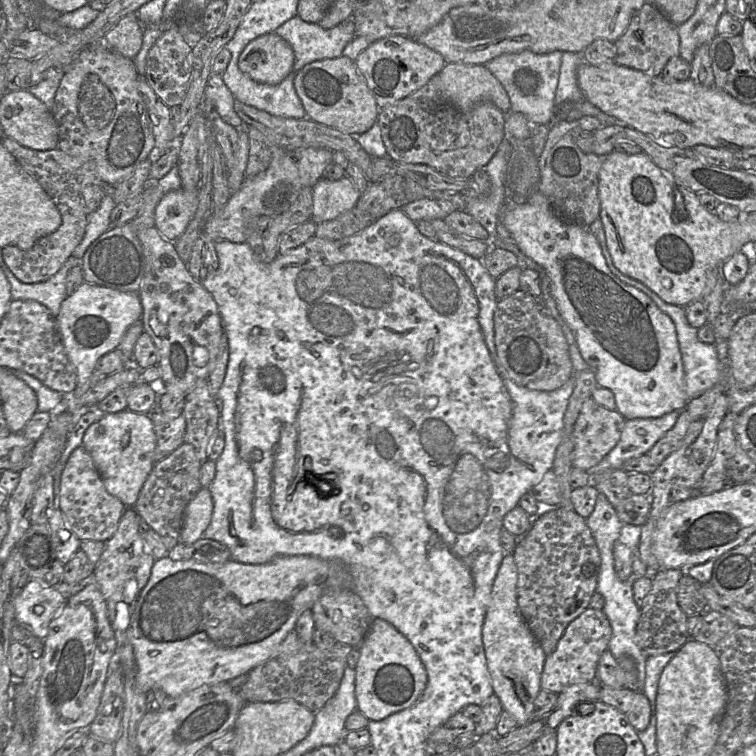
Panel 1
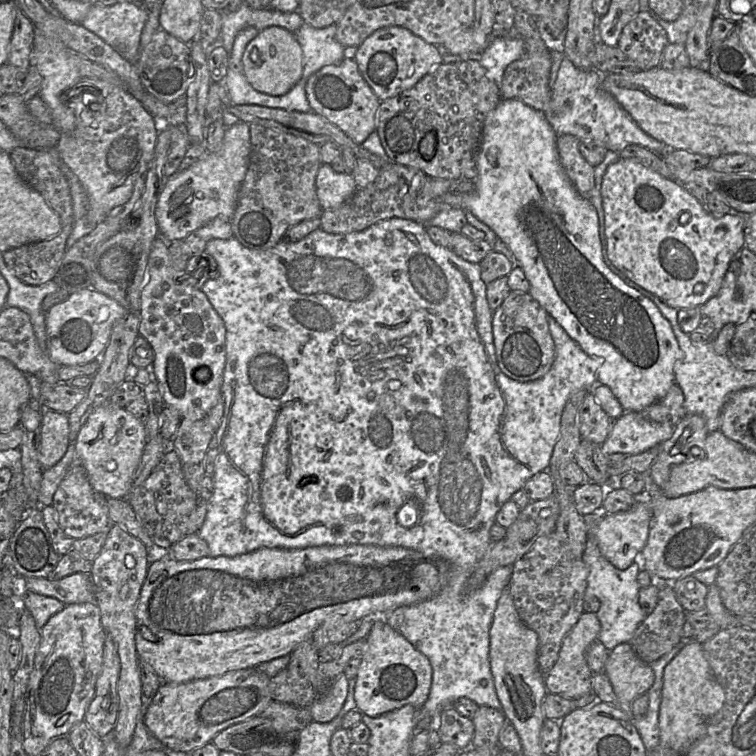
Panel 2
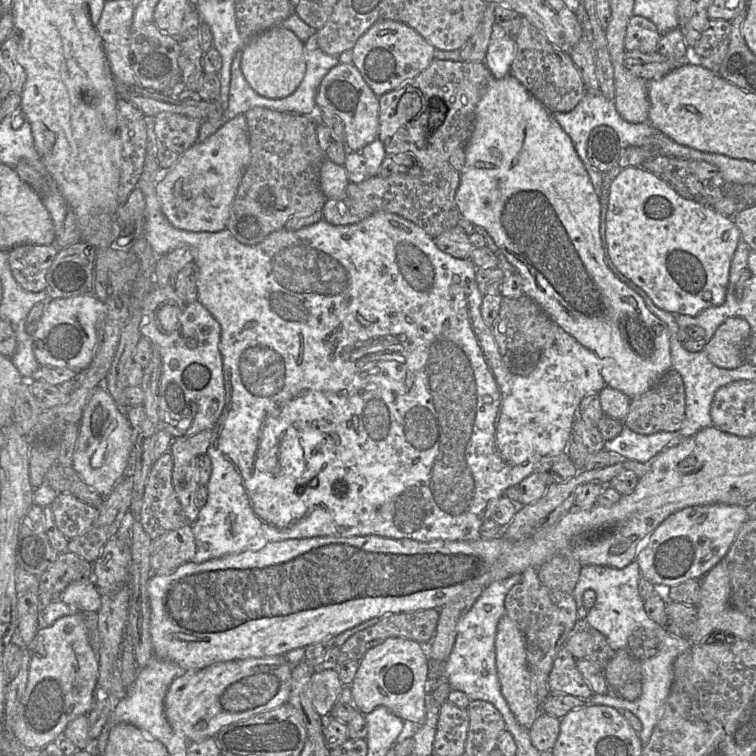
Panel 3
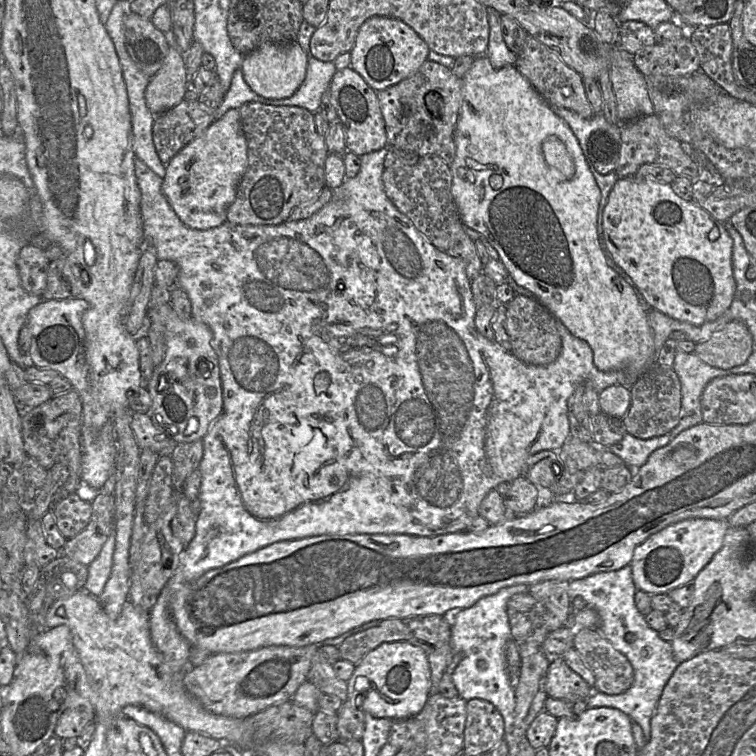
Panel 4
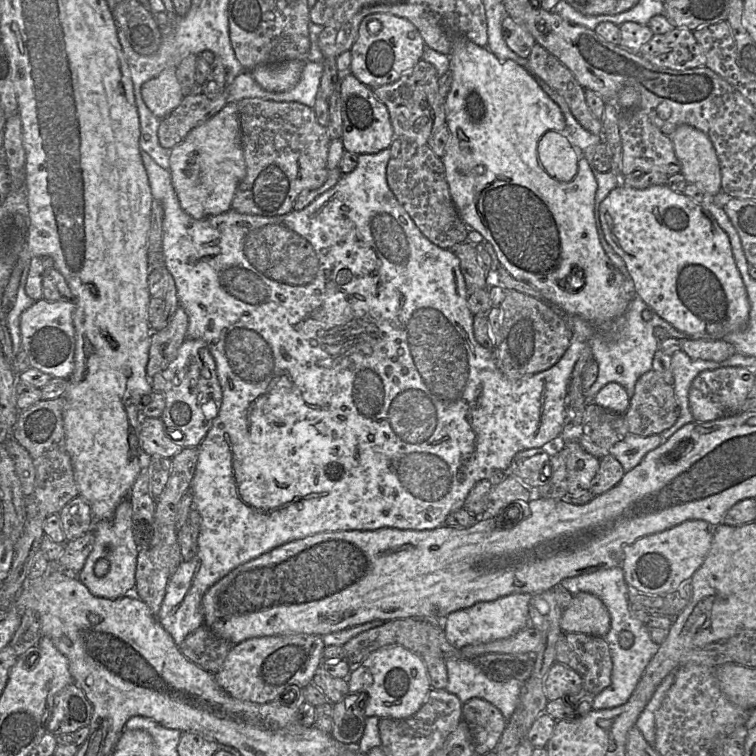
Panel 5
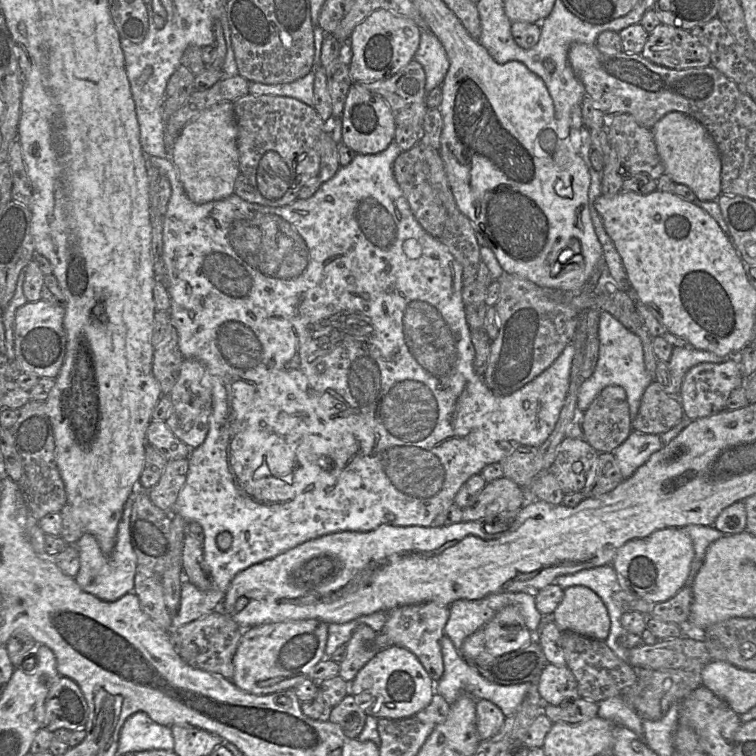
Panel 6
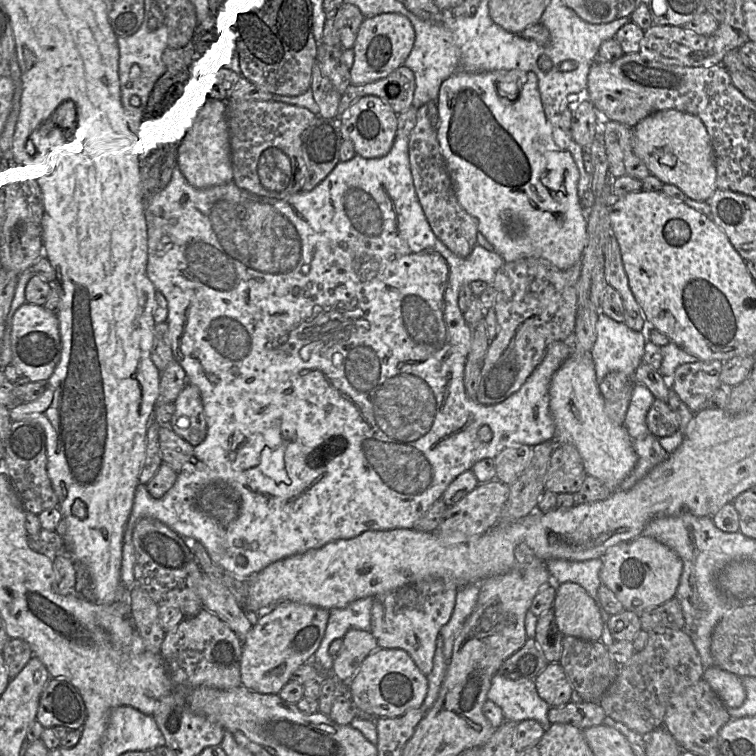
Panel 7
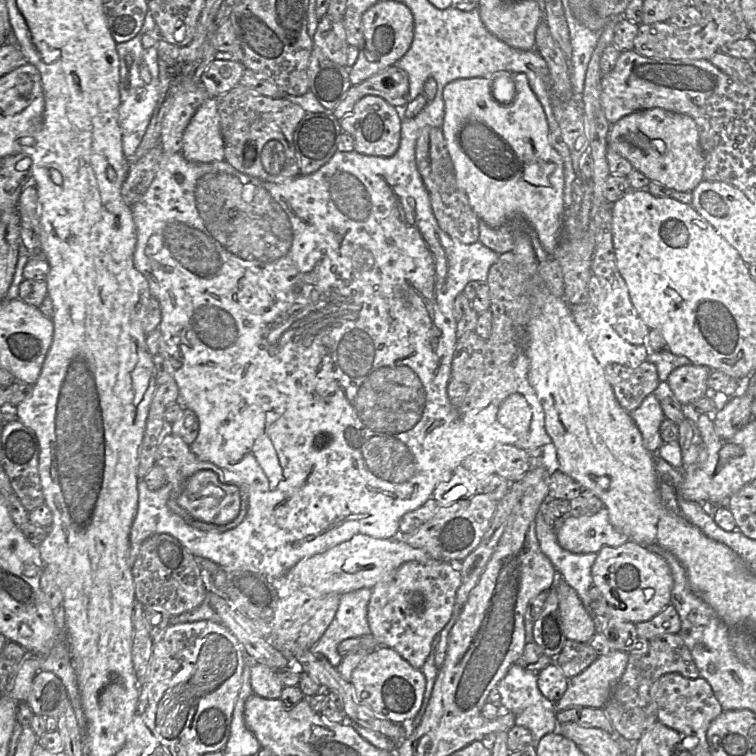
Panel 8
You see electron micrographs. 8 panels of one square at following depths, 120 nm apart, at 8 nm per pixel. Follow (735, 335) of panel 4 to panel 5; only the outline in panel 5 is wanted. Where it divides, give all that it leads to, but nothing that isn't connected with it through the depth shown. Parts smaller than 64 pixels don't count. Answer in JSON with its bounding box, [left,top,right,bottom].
[681,339,736,362]

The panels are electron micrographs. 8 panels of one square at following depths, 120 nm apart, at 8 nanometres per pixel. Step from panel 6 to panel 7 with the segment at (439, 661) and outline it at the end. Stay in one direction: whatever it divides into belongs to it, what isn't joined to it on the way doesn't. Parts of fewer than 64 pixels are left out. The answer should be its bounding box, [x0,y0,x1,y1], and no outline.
[370,578,457,675]

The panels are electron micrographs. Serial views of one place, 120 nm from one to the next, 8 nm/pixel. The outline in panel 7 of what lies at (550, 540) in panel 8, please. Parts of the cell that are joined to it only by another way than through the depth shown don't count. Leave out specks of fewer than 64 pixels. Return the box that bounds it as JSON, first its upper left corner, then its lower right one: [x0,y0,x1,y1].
[546,559,603,603]

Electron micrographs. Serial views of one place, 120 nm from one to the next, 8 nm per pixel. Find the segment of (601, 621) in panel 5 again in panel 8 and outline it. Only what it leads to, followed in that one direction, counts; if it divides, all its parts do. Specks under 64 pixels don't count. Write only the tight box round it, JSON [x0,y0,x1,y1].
[556,579,596,643]

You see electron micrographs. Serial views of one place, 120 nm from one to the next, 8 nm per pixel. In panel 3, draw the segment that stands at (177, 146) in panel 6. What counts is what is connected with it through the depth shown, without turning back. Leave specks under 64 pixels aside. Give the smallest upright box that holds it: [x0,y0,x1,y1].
[156,114,249,232]

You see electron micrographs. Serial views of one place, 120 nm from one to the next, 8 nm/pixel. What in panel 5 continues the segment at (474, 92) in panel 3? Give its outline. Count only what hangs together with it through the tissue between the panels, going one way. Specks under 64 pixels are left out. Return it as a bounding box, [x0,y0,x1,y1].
[372,59,446,146]

